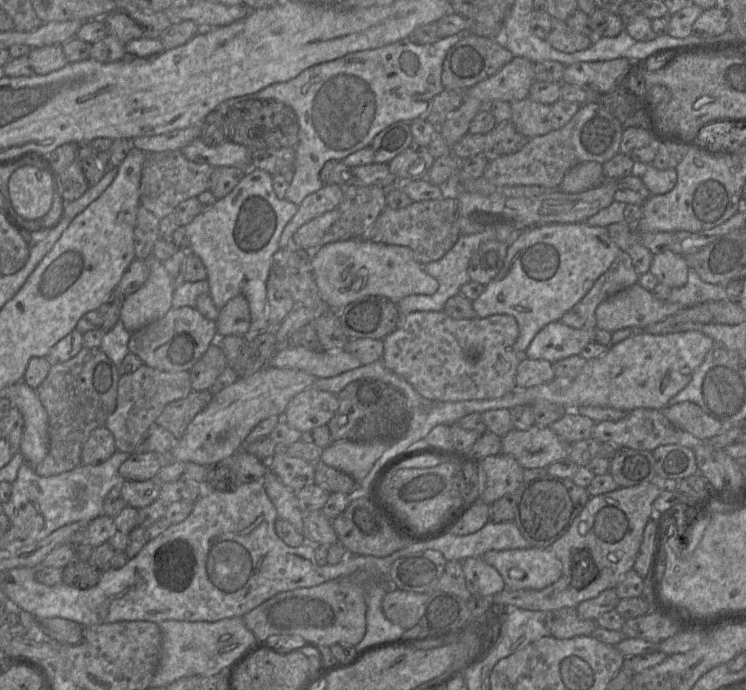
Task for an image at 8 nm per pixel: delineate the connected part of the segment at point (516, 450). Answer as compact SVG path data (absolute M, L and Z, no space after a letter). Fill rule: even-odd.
M533 425L525 431L511 429L501 438L501 453L514 458L523 469L546 469L554 462L568 459L570 445L556 435L550 427Z

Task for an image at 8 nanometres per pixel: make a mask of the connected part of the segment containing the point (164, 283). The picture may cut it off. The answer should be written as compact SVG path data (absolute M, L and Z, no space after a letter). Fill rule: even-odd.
M150 255L145 262L149 276L137 291L126 296L120 314L131 334L161 319L172 308L174 287L163 261Z

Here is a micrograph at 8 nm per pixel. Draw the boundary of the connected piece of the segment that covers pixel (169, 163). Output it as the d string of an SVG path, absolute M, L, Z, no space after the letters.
M180 150L146 153L139 188L141 206L159 219L168 216L181 202L209 189L212 169L207 163L188 160Z

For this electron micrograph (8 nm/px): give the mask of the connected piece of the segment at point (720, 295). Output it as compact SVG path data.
M692 268L688 270L687 283L672 288L668 301L691 307L697 304L726 300L725 285L704 282Z

